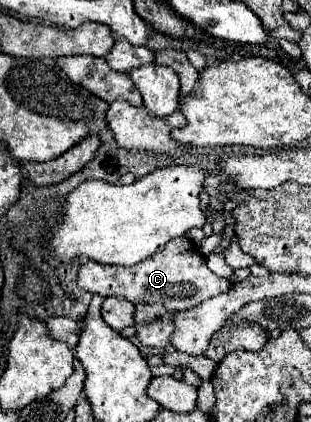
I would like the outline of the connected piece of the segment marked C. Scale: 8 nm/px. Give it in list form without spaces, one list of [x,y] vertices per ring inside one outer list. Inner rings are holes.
[[[188,238],[170,240],[164,250],[130,268],[102,266],[94,260],[88,260],[80,266],[76,282],[82,290],[88,290],[90,294],[128,298],[128,302],[132,304],[164,304],[168,310],[186,310],[202,300],[224,294],[232,286],[226,278],[218,278],[206,266],[206,258],[198,252],[198,246],[192,244]]]

